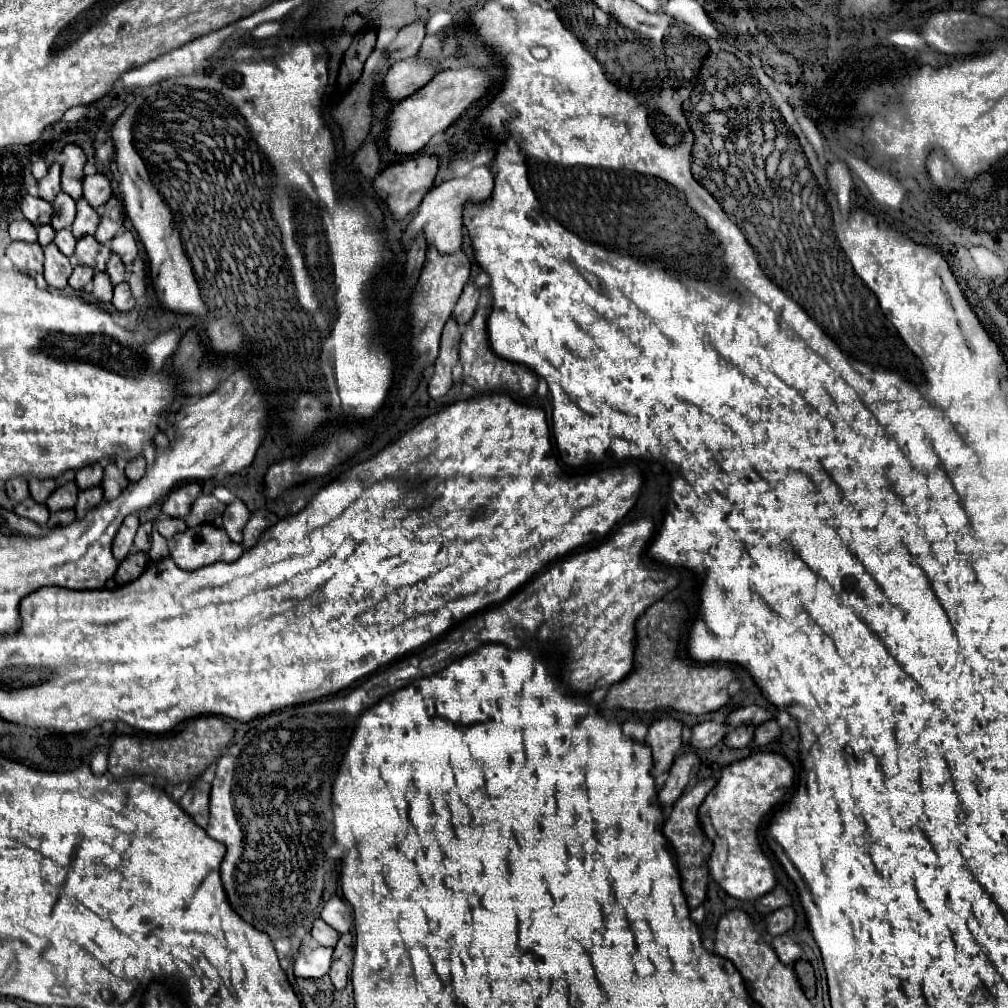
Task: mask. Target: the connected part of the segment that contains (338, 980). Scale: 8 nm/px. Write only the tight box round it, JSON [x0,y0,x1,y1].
[329,960,349,990]

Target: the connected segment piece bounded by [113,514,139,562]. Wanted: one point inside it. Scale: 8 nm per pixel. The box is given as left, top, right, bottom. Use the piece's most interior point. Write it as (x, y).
(123, 541)

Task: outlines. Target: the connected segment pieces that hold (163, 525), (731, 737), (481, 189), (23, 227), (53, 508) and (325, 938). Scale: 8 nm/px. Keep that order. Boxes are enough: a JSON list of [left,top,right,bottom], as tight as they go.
[[155,516,187,538],[723,726,755,748],[401,166,493,254],[9,220,37,242],[45,482,79,512],[311,918,339,946]]

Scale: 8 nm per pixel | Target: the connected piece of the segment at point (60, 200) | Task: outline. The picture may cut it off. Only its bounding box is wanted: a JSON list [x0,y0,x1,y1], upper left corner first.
[51,192,75,230]

